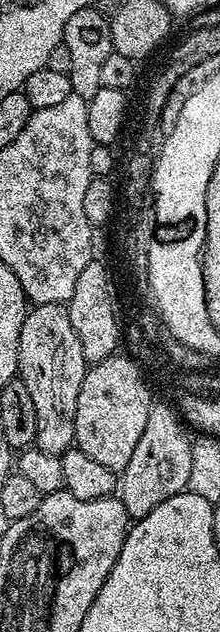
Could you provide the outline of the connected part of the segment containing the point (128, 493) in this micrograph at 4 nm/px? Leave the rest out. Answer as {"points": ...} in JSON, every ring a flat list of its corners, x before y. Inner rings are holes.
{"points":[[154,403,149,408,147,423,131,455,131,463,127,463,127,467,119,474,119,496,125,513,131,519,147,516,155,511,155,507,159,507,159,503,188,490,193,441,190,434,189,437,185,434,187,425,178,410,172,404,169,405]]}

